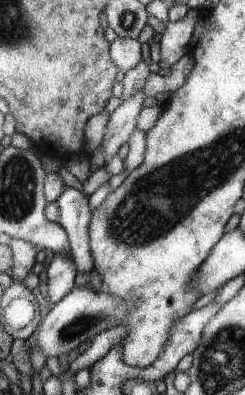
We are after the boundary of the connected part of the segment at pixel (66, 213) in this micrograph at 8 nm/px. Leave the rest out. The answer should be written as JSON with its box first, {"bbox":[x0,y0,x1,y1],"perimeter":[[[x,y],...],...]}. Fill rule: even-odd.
{"bbox":[56,186,94,274],"perimeter":[[[74,186],[66,188],[56,201],[60,210],[58,223],[68,235],[69,248],[76,271],[86,274],[90,274],[94,268],[88,230],[92,212],[88,200],[89,197],[84,195],[81,188]]]}

